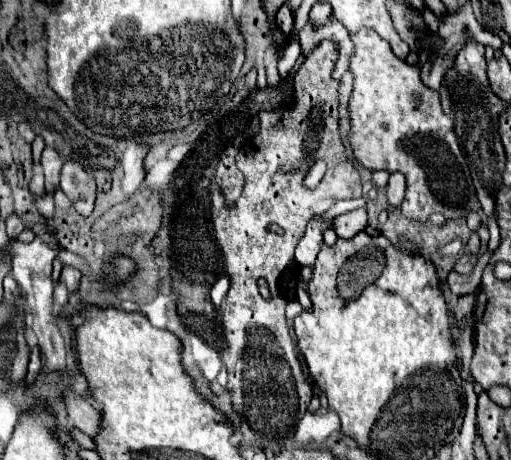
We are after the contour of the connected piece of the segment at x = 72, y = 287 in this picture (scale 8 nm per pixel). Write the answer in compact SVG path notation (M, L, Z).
M63 266L59 280L67 286L67 292L69 292L71 296L77 294L79 288L81 288L81 272L75 270L75 268L71 268L71 266Z

